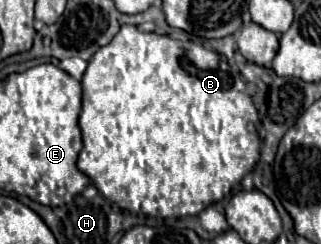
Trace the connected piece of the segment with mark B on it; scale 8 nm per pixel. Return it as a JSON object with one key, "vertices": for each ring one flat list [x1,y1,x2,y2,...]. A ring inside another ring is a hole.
{"vertices":[[123,26,117,36,95,52,95,56,89,60,89,66,83,74,83,108,79,114,79,128,83,134,83,150,77,160,77,168,89,176,93,186,113,204,117,204,121,210,129,212,143,212,145,216,195,216,199,208,205,208,213,202,223,200,233,186,241,182,241,178,253,170,255,162,259,160,259,132,260,120,257,118,257,110,253,106,251,96,247,94,245,82,241,82,239,74,231,74,231,68,227,62,223,62,213,50,207,50,203,46,197,46,193,42,181,42,171,40,169,36,159,36,155,32,141,32,135,26]]}

